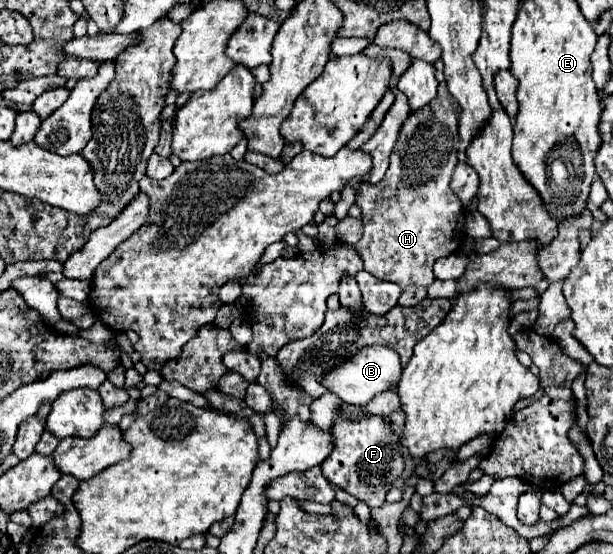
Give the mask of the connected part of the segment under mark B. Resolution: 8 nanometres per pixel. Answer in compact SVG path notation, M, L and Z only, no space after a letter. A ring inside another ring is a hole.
M372 345L372 347L364 347L360 349L354 357L350 357L346 363L334 367L332 371L328 371L322 379L322 385L338 395L344 403L354 403L354 405L360 405L364 407L372 395L376 393L382 393L382 391L388 391L388 387L392 383L398 383L402 375L402 365L400 365L400 357L396 351L392 349L386 349L386 347L380 347L380 345Z

